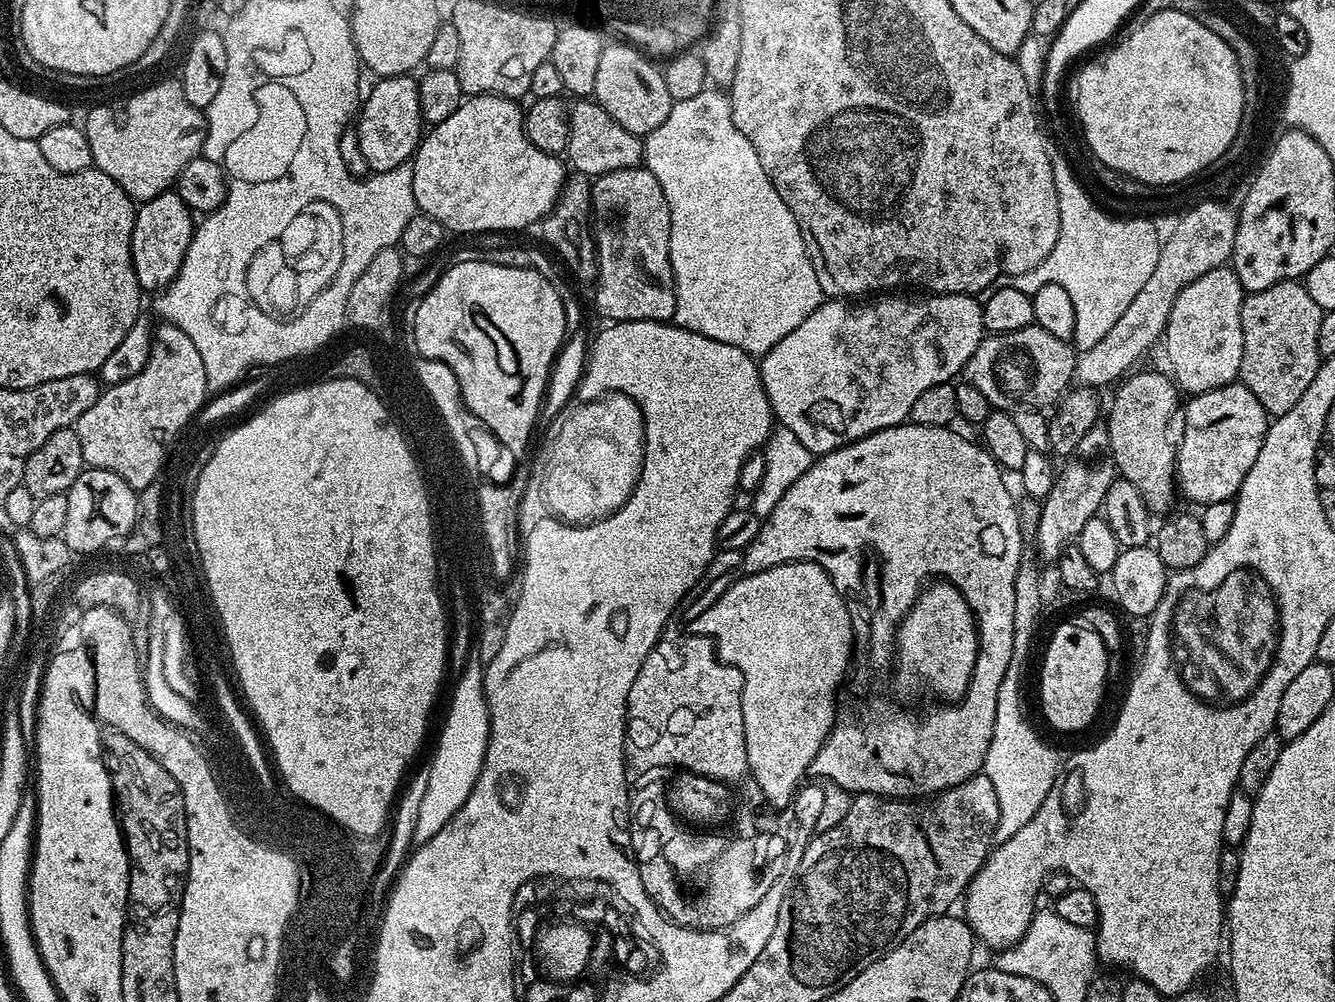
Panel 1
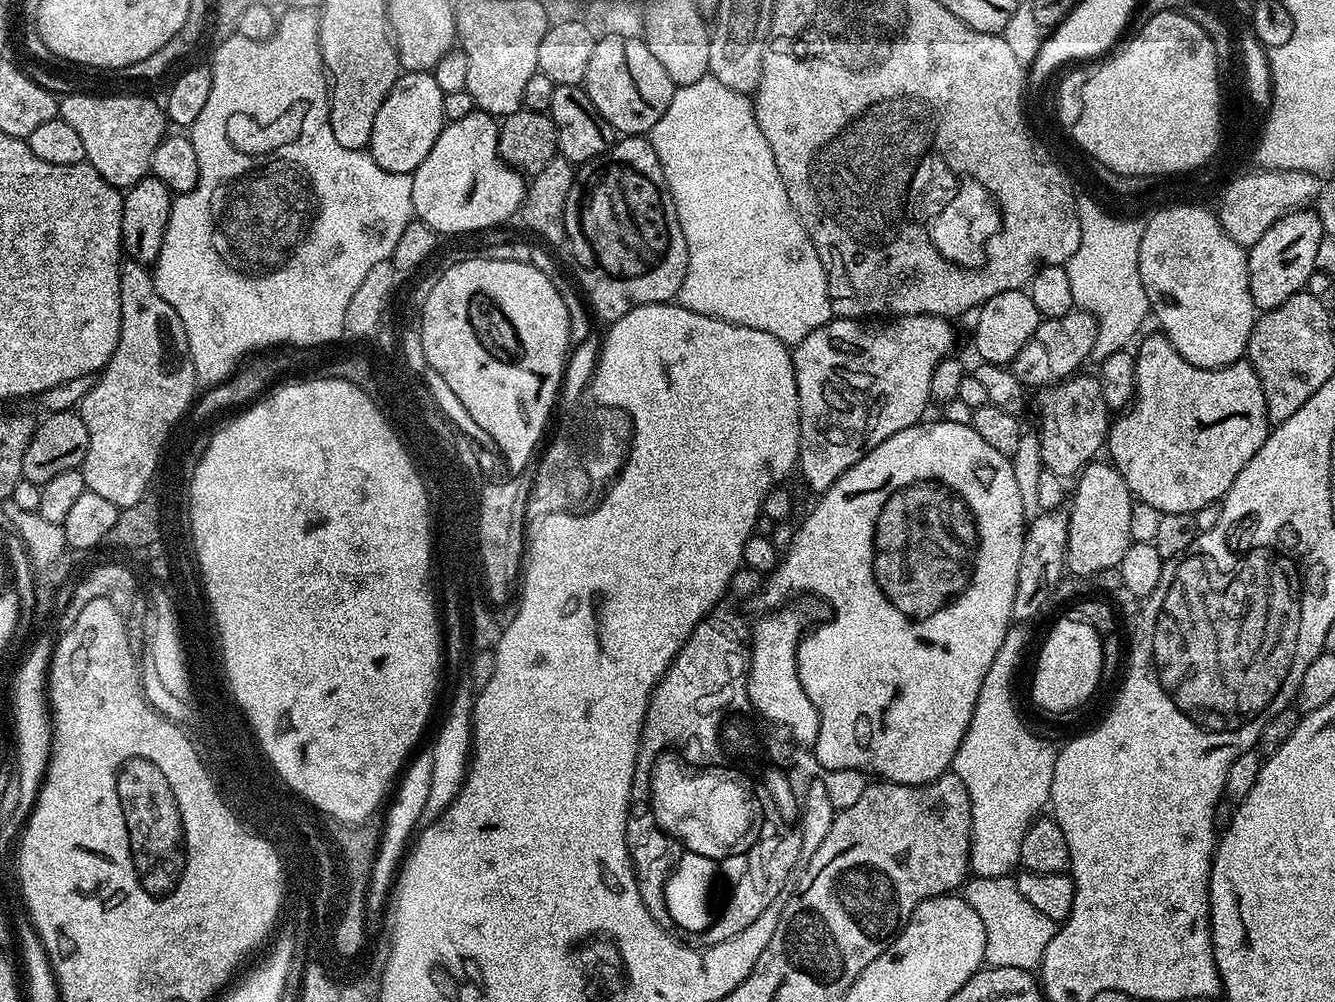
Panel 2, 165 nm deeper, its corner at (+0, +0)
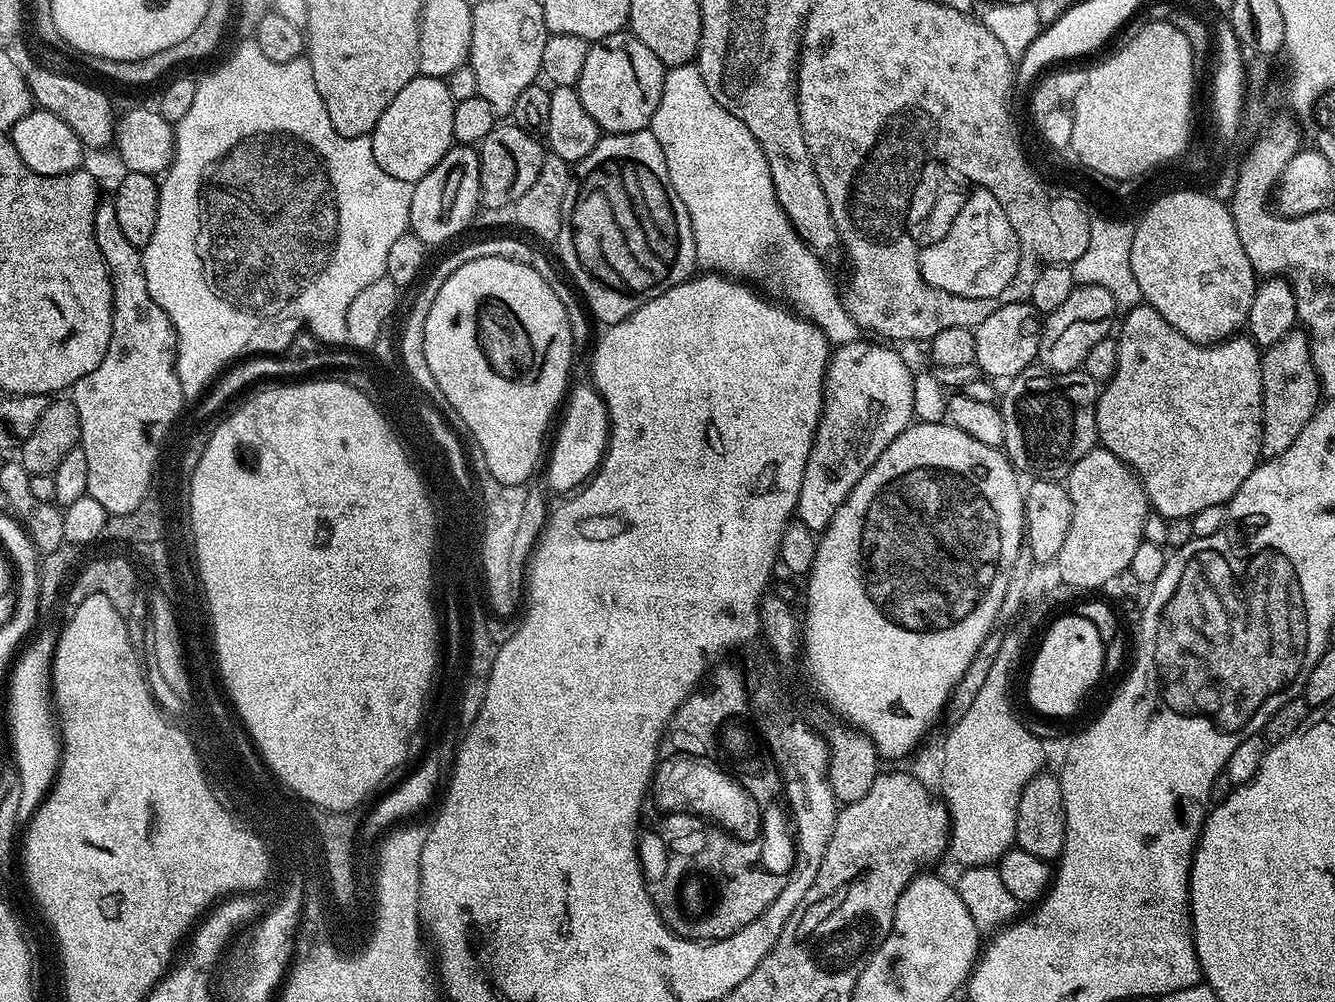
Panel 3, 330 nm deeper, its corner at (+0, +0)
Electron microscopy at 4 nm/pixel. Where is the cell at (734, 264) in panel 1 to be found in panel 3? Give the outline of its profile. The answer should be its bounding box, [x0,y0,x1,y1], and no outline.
[650,63,862,346]

